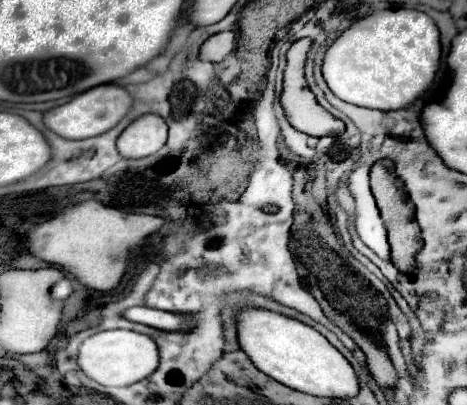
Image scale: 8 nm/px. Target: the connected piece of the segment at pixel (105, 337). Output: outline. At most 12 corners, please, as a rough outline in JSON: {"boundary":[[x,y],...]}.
{"boundary":[[106,330],[78,350],[102,386],[130,386],[158,368],[150,336]]}

